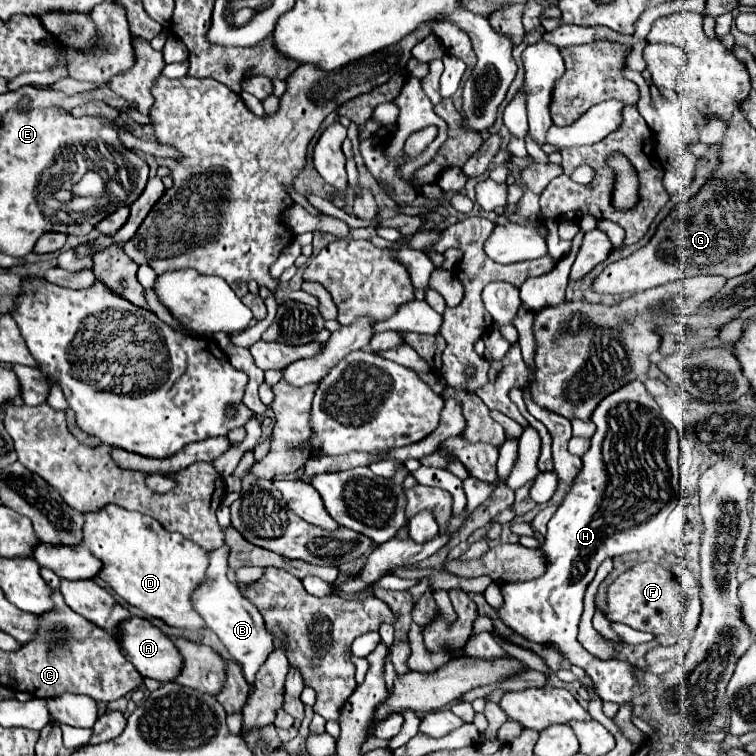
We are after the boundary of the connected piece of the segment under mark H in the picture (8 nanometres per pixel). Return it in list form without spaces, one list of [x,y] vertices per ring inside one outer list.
[[[640,378],[624,384],[620,390],[608,394],[600,406],[592,412],[592,422],[596,424],[596,434],[592,436],[590,450],[582,456],[582,472],[570,486],[566,498],[554,512],[552,520],[548,522],[548,532],[544,538],[544,544],[540,546],[546,554],[546,574],[528,582],[516,582],[516,584],[502,584],[502,596],[504,606],[500,608],[500,618],[504,624],[508,624],[514,632],[522,634],[528,640],[552,644],[556,646],[572,664],[582,666],[596,688],[596,694],[602,700],[610,700],[616,704],[624,704],[628,700],[634,700],[640,692],[646,690],[646,686],[636,686],[636,680],[632,676],[632,668],[624,660],[612,660],[602,662],[598,658],[592,658],[582,644],[576,640],[578,636],[578,622],[582,616],[582,598],[586,592],[586,586],[592,582],[596,568],[610,556],[626,554],[626,552],[640,552],[654,546],[656,540],[652,540],[654,528],[658,528],[664,520],[654,520],[654,516],[662,510],[674,510],[680,498],[680,464],[678,464],[678,430],[662,420],[660,406],[656,400],[648,394],[644,382]]]

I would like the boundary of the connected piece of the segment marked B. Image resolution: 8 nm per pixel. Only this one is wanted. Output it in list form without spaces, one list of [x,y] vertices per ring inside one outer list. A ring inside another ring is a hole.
[[[222,546],[222,550],[210,552],[210,556],[208,556],[210,558],[210,566],[206,570],[206,578],[192,592],[192,606],[204,618],[206,626],[218,634],[218,638],[228,648],[230,656],[236,662],[242,664],[244,678],[246,678],[248,684],[253,686],[254,676],[256,676],[258,668],[264,664],[264,660],[272,652],[272,636],[266,630],[264,620],[262,620],[258,608],[248,598],[244,598],[240,594],[236,584],[232,584],[226,578],[226,572],[228,572],[226,556],[228,556],[228,548],[226,546]]]

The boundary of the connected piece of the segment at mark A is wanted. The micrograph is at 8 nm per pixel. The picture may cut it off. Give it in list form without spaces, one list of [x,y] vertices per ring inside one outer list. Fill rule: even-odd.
[[[132,616],[132,618],[124,620],[120,624],[120,628],[116,630],[116,638],[118,638],[126,658],[134,664],[134,668],[142,676],[148,676],[148,678],[154,678],[160,682],[172,682],[174,676],[182,668],[182,658],[174,646],[174,642],[160,628],[156,628],[150,620],[144,620],[140,616]]]

